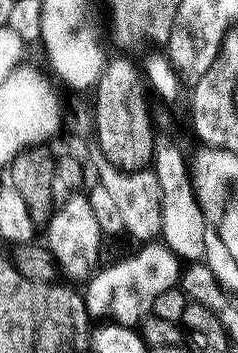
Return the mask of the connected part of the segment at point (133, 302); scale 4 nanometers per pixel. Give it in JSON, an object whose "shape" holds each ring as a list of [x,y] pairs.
{"shape":[[[148,242],[141,252],[112,264],[109,268],[101,267],[87,281],[82,295],[89,317],[120,324],[124,328],[136,328],[145,316],[149,315],[154,306],[154,298],[162,294],[162,290],[177,285],[182,271],[181,257],[168,249],[163,242]]]}

